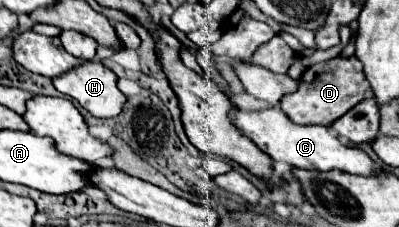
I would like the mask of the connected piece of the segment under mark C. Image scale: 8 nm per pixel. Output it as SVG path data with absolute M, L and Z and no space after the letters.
M268 108L258 112L234 112L234 124L274 162L286 162L304 170L344 170L350 174L374 176L380 166L358 146L346 146L326 126L300 126L294 124L280 108Z

